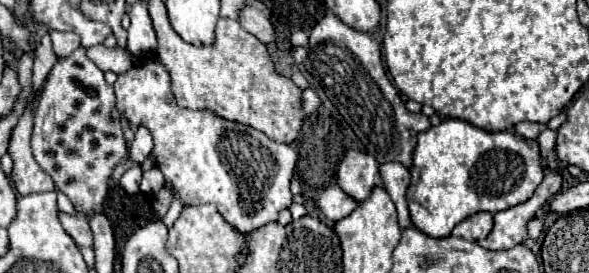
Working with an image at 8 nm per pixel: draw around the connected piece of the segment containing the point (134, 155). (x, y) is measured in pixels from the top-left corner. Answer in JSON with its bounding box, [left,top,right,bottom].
[129,126,153,164]

